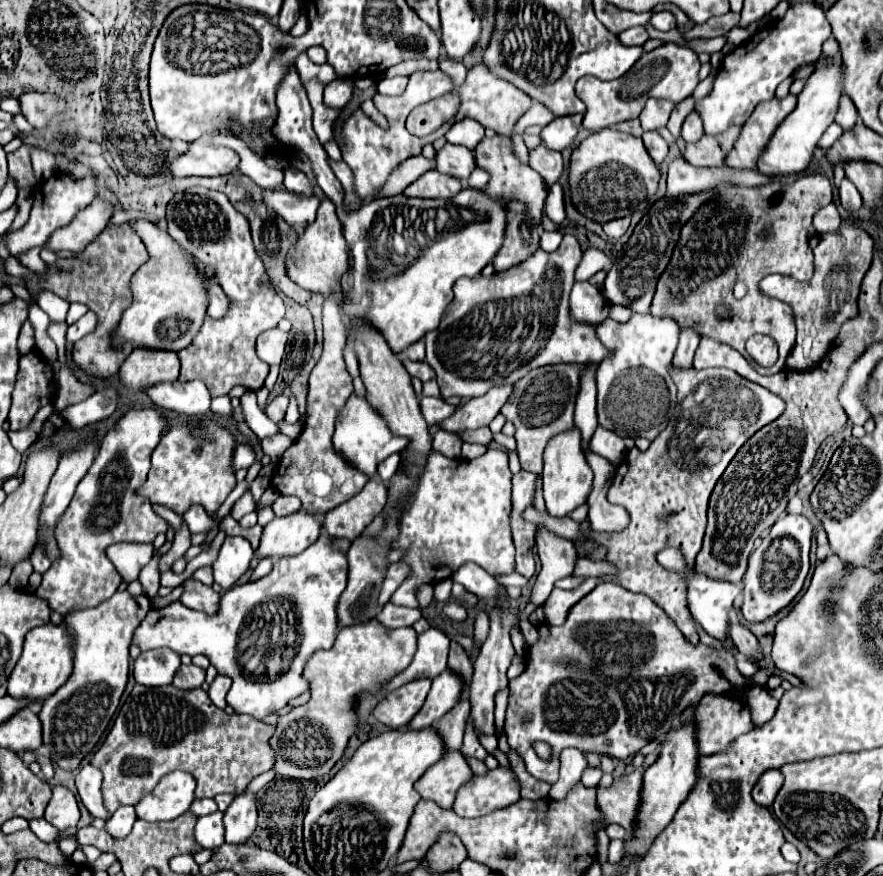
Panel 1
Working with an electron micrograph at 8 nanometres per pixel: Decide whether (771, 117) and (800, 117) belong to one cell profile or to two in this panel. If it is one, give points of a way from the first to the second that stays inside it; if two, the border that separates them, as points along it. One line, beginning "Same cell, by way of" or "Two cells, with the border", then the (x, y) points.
Two cells, with the border (760, 155), (761, 150), (764, 150), (765, 144), (768, 144), (769, 138), (772, 138), (778, 125), (796, 108), (798, 96)

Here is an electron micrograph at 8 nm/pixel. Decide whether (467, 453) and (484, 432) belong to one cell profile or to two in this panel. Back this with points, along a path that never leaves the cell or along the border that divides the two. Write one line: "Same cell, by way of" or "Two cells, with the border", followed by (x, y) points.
Two cells, with the border (463, 442), (489, 446)

